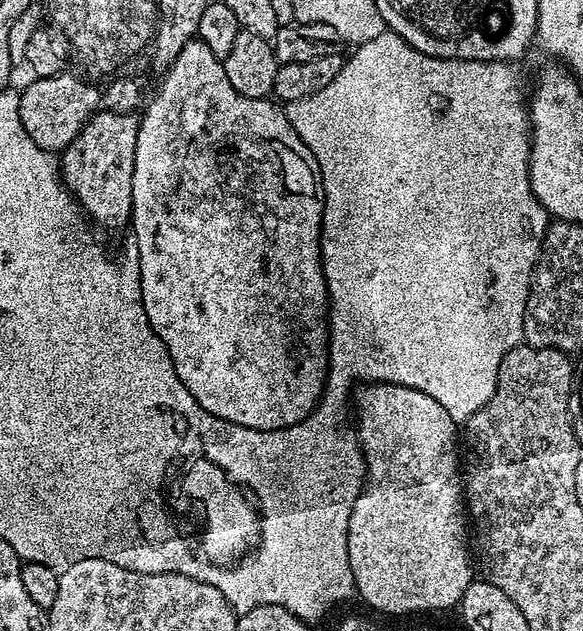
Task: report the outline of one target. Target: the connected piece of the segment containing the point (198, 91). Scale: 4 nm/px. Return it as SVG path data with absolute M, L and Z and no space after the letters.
M201 39L189 40L160 80L157 97L150 102L149 109L147 104L145 116L140 117L139 138L135 142L135 174L131 178L131 240L137 246L141 297L147 322L151 322L151 330L159 334L163 346L167 346L175 374L179 374L179 380L187 386L191 398L195 398L207 414L243 426L250 432L295 426L311 415L321 401L329 371L329 291L321 265L321 223L325 209L321 171L303 138L295 134L284 111L272 99L252 100L239 95L235 86L227 82L224 63L211 54Z

